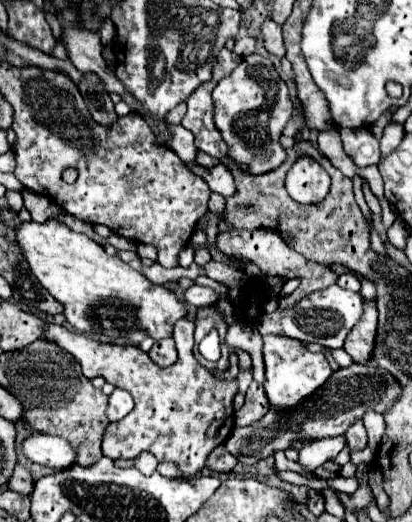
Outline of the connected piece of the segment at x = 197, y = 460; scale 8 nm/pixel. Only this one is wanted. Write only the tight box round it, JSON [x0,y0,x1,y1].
[44,317,238,477]

